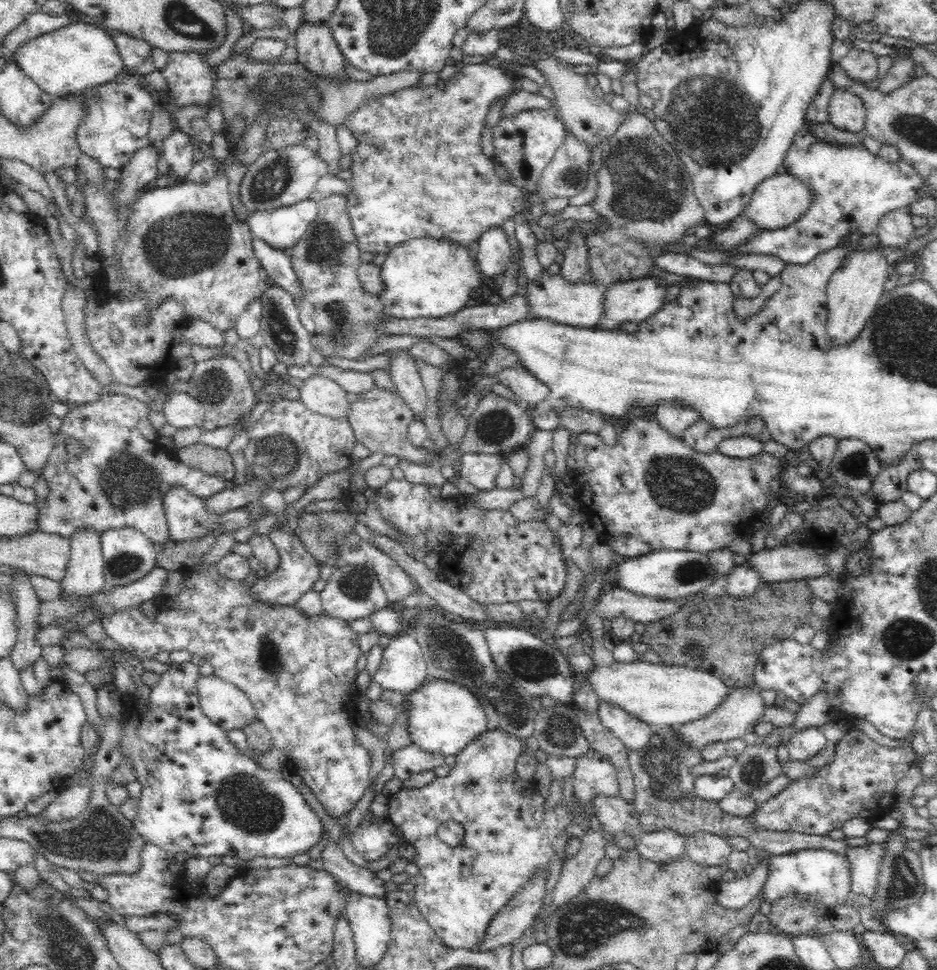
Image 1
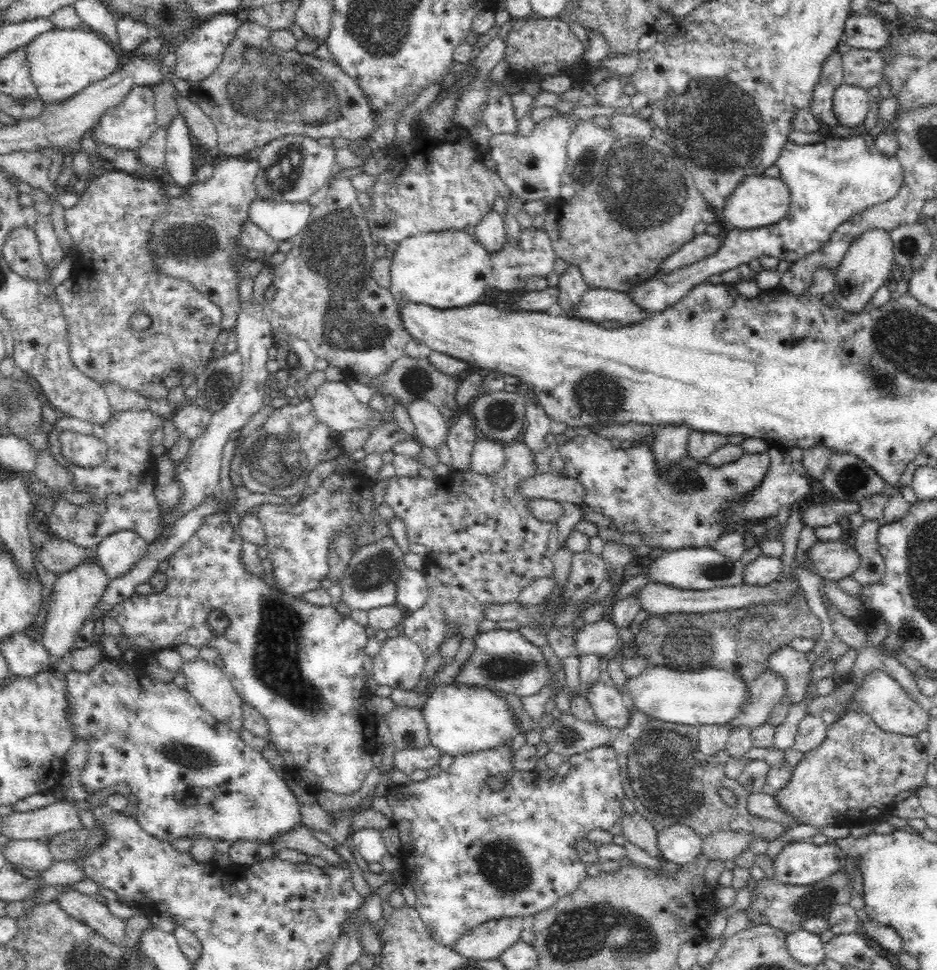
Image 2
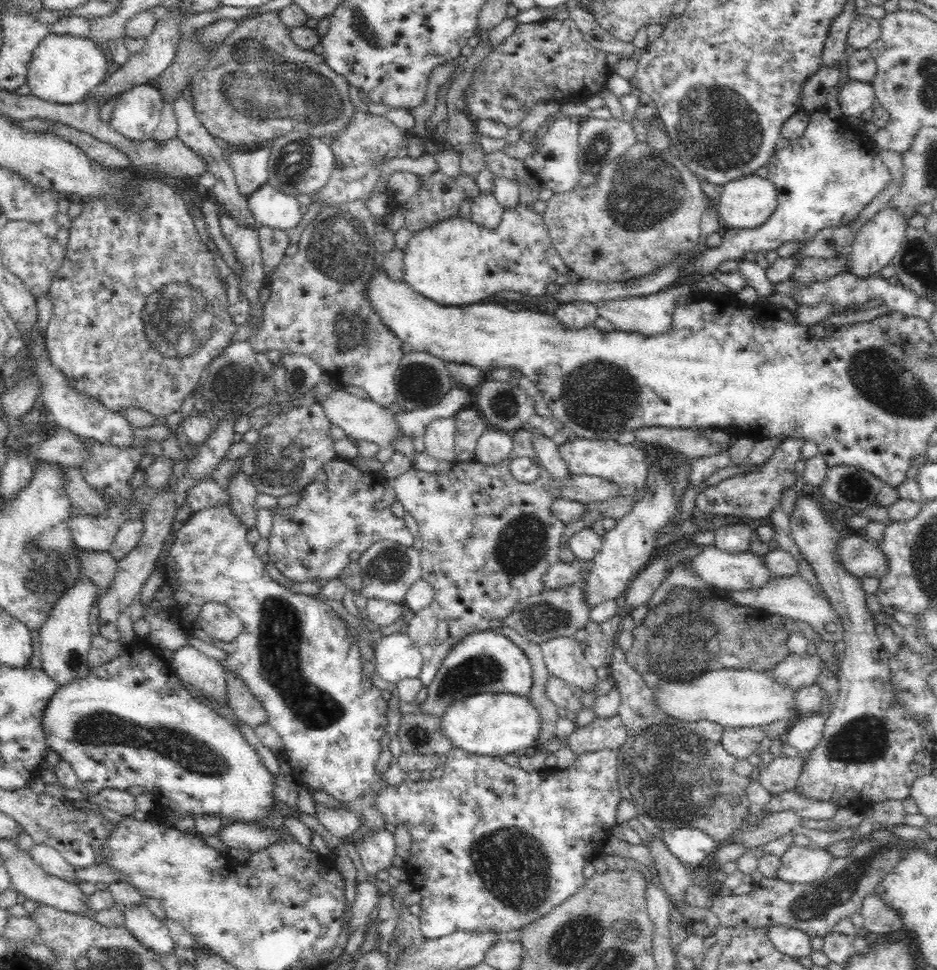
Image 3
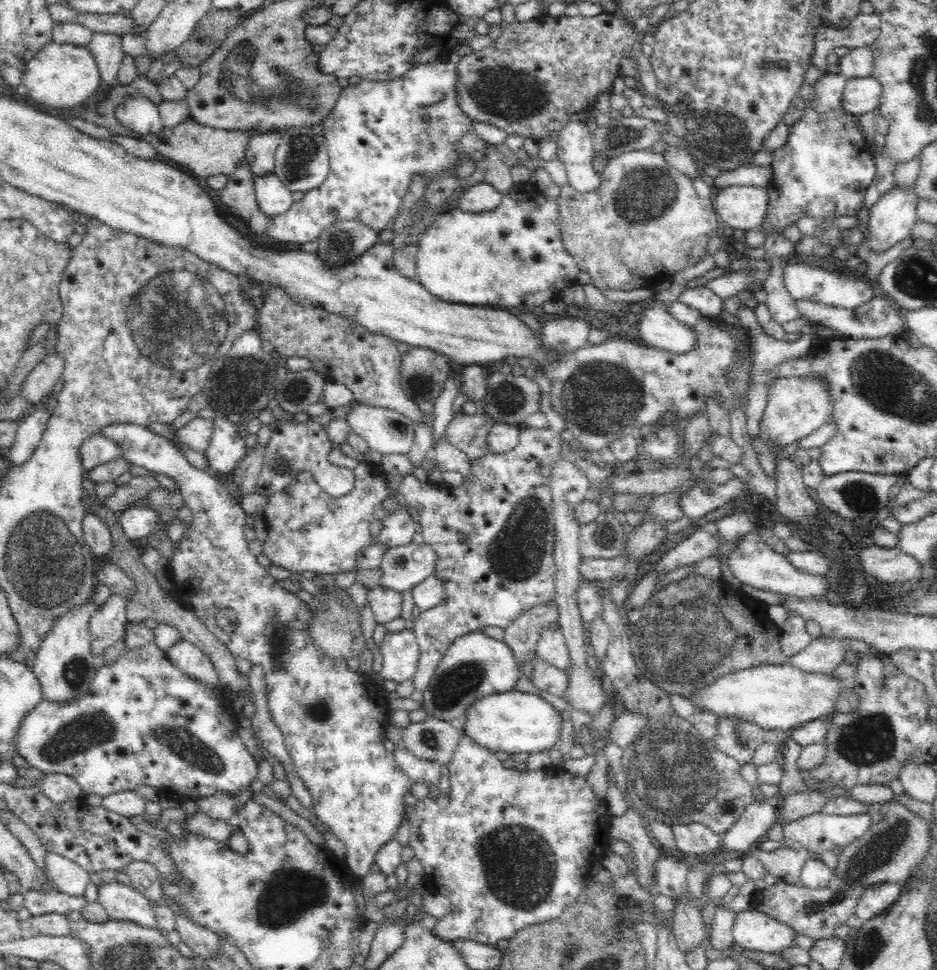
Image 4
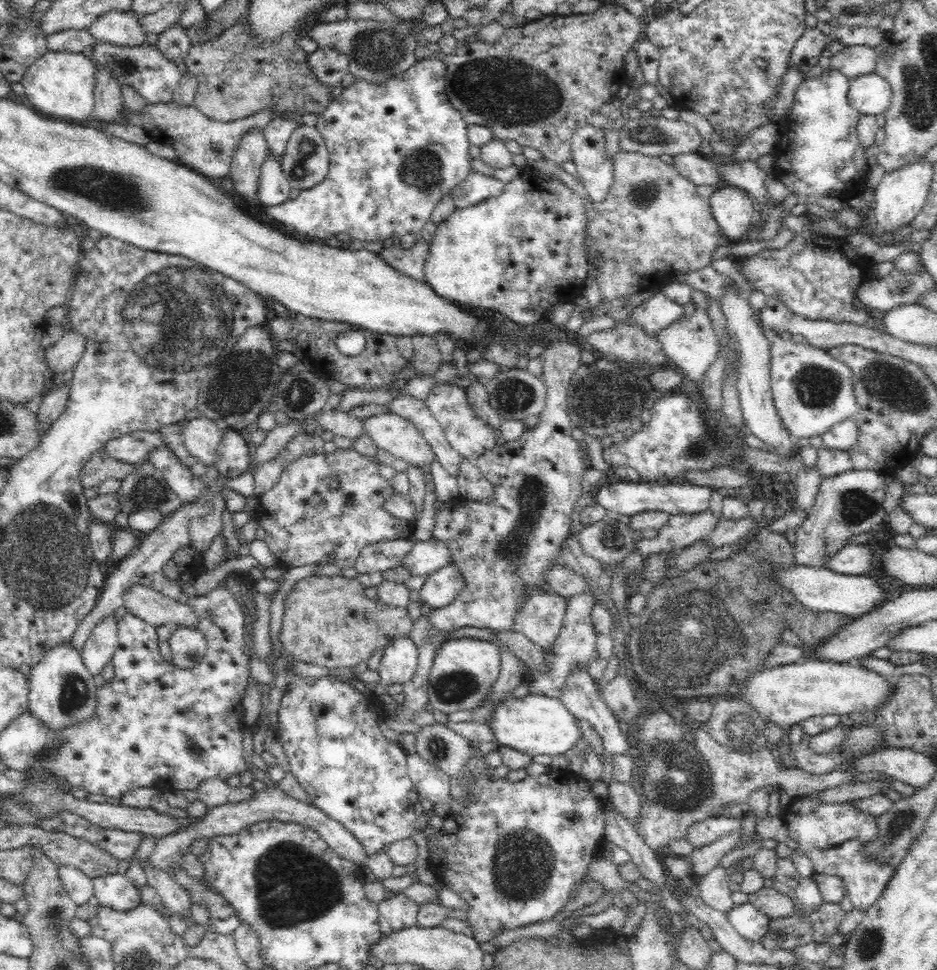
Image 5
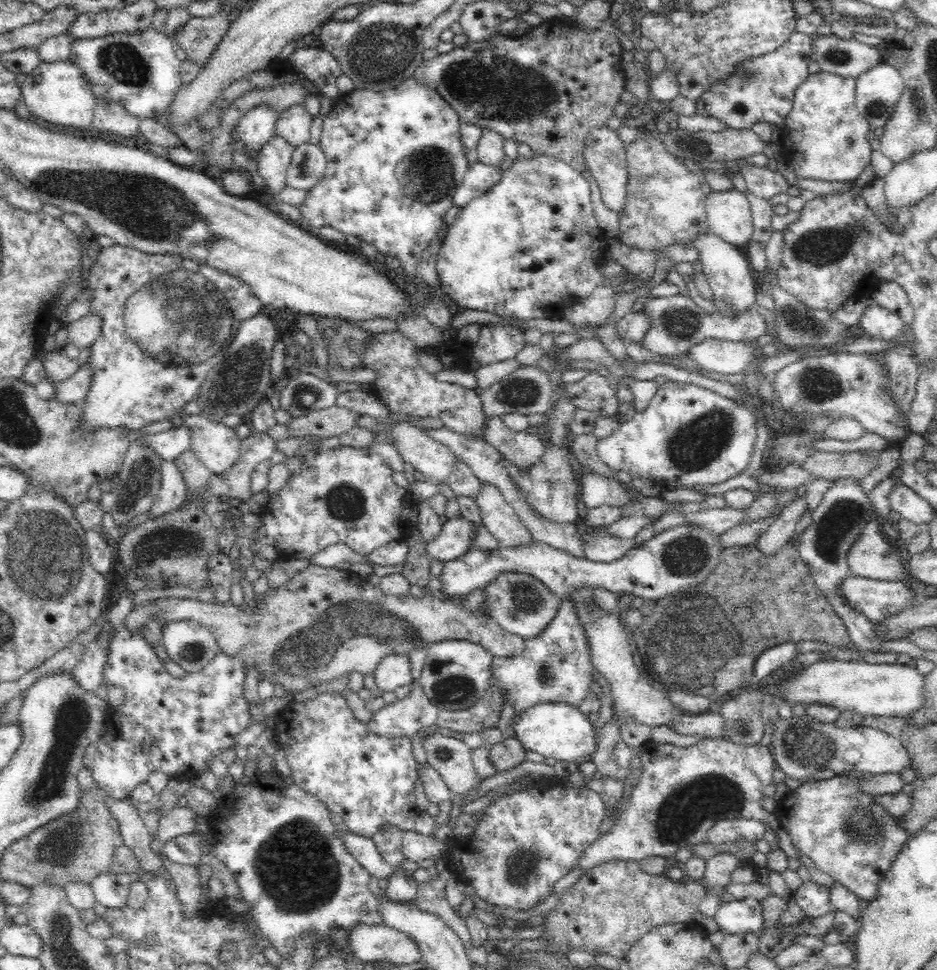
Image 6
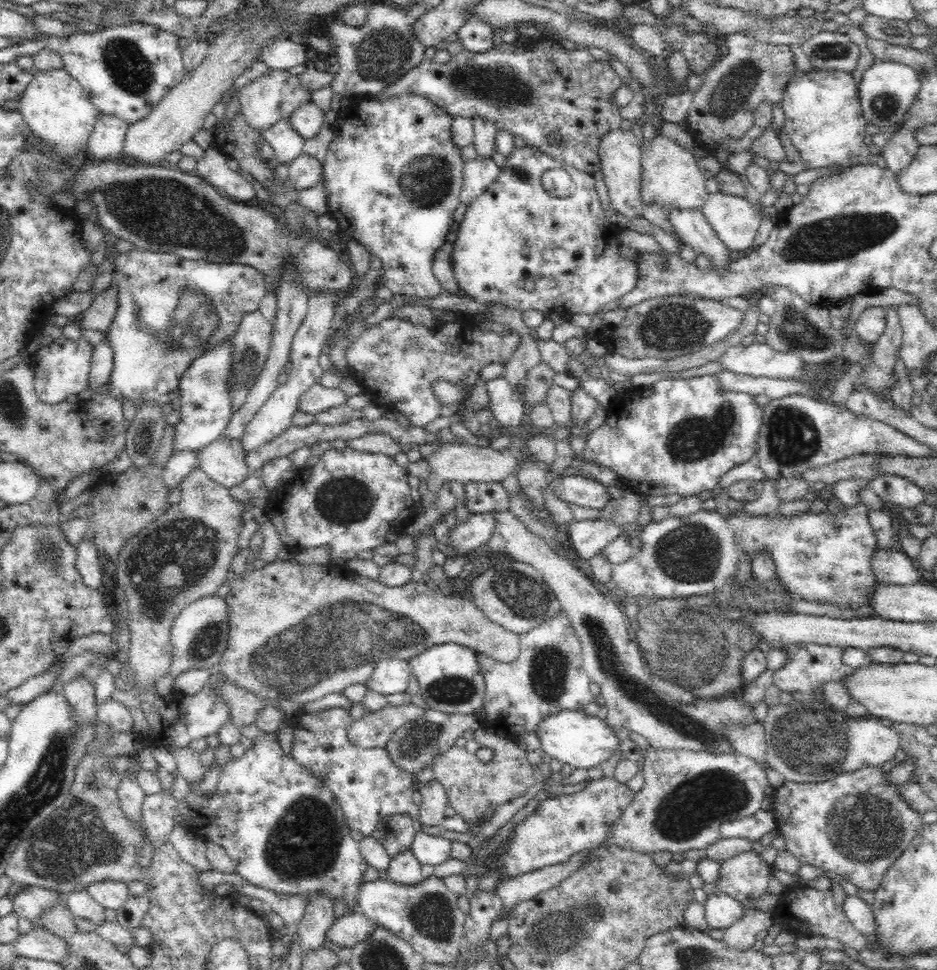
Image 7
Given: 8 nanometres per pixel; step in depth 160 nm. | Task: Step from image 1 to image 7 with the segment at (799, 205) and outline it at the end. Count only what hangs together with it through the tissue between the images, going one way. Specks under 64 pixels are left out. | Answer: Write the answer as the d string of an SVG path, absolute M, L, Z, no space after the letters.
M716 192L701 207L704 217L720 241L735 254L754 246L761 216L747 198Z

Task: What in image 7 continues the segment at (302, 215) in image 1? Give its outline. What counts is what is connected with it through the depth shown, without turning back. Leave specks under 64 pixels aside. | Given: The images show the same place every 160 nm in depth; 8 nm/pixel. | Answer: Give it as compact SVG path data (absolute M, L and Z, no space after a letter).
M278 118L272 126L262 130L261 138L272 145L280 164L288 165L304 153L305 138L290 124L289 118Z

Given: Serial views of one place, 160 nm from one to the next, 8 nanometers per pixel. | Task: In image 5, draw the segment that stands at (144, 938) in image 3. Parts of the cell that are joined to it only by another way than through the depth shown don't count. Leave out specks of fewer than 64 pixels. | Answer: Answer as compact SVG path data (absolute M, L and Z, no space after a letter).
M116 872L91 878L93 895L98 898L99 905L116 911L132 911L142 902L138 887L126 877Z

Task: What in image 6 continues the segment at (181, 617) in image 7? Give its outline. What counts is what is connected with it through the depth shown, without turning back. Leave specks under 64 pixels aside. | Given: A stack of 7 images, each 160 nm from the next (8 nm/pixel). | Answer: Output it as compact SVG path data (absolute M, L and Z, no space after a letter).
M174 620L163 628L163 645L172 663L198 674L218 656L220 646L214 635L195 620Z

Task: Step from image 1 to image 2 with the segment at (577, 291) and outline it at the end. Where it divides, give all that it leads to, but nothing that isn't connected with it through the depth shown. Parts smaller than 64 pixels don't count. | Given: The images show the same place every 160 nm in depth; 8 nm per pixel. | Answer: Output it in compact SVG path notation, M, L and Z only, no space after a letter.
M589 288L582 296L580 306L575 308L575 316L593 323L615 320L625 326L642 322L652 314L634 303L630 292Z

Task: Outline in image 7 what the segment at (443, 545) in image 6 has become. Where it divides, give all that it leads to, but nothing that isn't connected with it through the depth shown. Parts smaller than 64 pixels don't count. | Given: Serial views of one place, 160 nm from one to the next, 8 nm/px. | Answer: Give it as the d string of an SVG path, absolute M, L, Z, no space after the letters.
M494 512L471 513L466 522L457 523L454 529L449 531L450 546L458 552L458 555L465 556L472 549L486 544L494 529Z

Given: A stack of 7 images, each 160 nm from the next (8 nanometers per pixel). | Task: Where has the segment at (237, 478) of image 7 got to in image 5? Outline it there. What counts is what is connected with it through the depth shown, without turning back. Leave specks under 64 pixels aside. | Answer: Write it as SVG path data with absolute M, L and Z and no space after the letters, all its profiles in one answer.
M200 416L186 422L182 437L188 452L206 466L215 466L217 448L222 443L225 430L218 428L213 420Z

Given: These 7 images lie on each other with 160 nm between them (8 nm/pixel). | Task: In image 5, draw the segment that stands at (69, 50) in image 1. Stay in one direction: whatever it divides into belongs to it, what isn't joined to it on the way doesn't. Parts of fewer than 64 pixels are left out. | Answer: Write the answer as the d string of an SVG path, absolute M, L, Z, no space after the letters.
M46 51L34 64L28 67L21 80L25 94L33 108L61 120L76 120L82 123L89 120L95 105L95 72L94 62L83 53Z

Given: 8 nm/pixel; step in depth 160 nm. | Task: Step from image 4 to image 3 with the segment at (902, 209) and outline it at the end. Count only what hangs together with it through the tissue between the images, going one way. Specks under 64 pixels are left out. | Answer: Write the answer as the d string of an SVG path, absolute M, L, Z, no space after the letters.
M888 206L879 211L867 224L860 228L849 256L851 273L864 278L864 276L878 276L880 269L891 264L892 257L899 251L902 241L908 232L909 220L894 207Z

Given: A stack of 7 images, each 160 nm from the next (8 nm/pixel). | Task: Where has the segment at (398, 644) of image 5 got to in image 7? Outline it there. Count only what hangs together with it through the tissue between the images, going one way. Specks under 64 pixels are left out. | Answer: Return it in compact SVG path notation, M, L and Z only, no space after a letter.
M380 660L365 686L384 697L407 692L411 676L408 660Z

